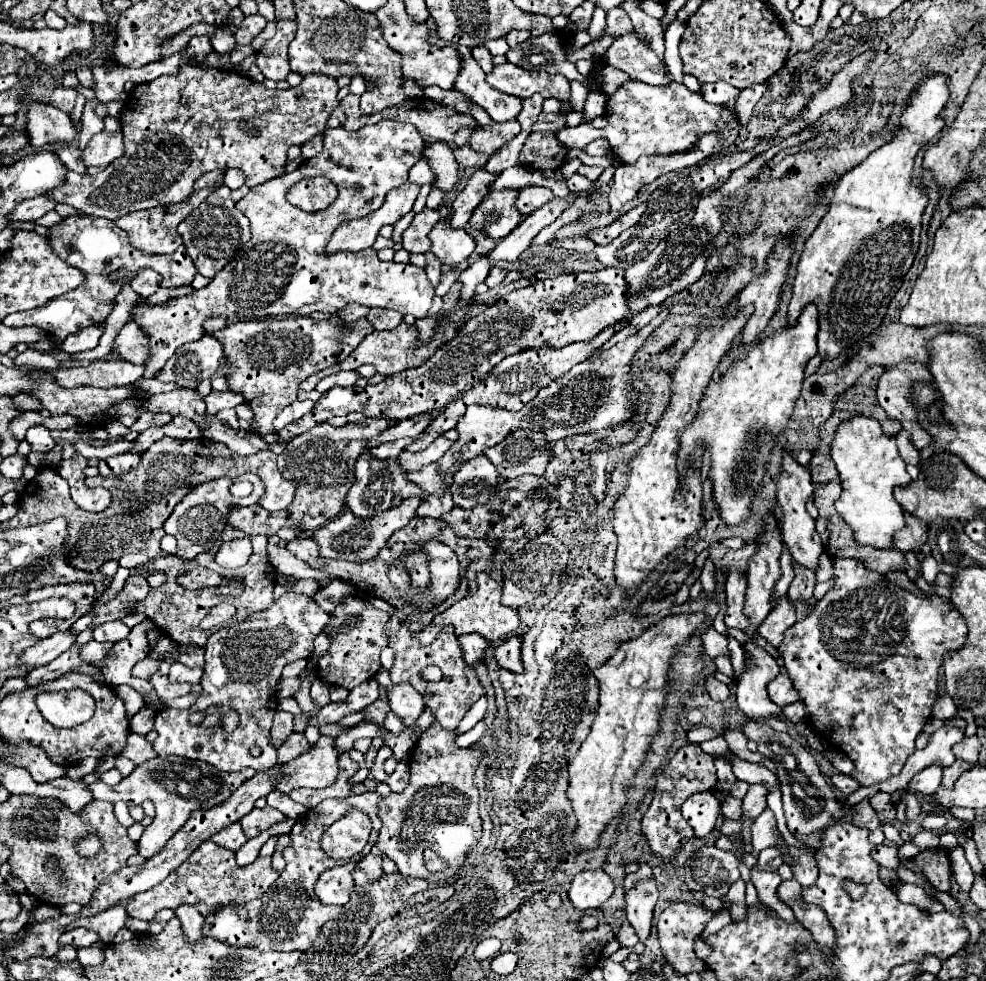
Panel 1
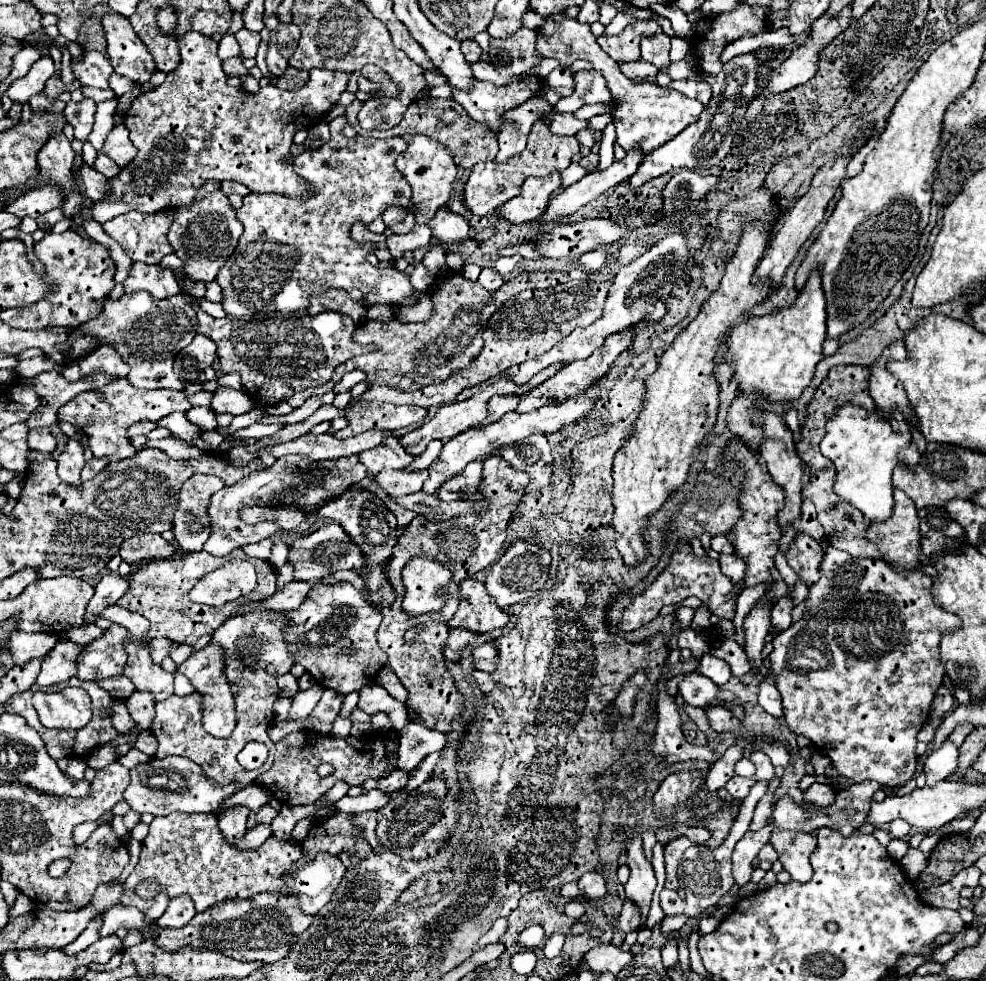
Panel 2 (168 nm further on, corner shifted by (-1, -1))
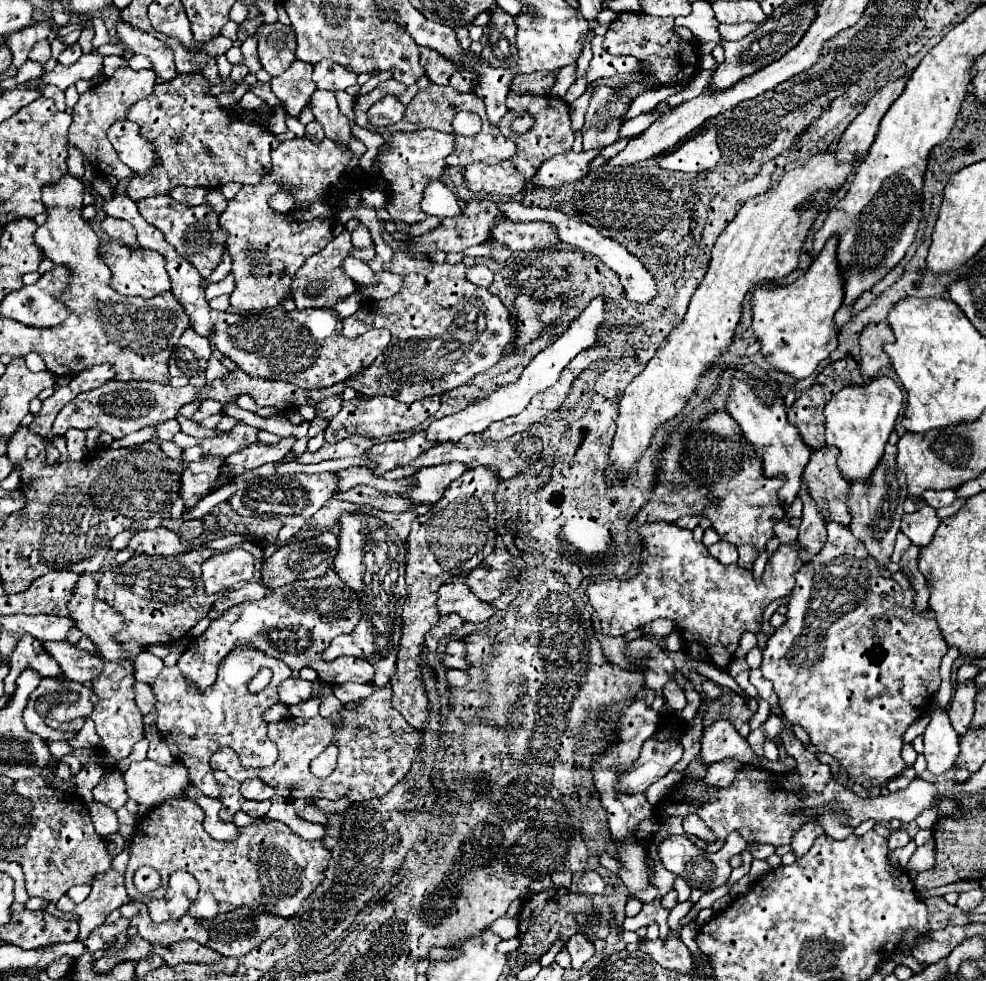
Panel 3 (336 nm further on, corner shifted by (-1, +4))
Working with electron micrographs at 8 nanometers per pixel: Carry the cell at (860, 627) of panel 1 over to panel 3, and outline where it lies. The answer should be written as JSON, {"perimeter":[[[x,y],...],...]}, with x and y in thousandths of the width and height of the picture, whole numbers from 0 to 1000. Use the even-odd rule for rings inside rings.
{"perimeter":[[[842,530],[838,534],[838,538],[840,538],[840,550],[838,550],[838,557],[834,559],[834,563],[828,565],[828,569],[824,569],[817,577],[813,577],[811,583],[807,583],[807,597],[805,597],[803,610],[799,614],[799,626],[797,626],[799,632],[795,638],[791,638],[779,650],[779,659],[775,661],[775,673],[773,673],[771,683],[773,683],[775,691],[785,697],[785,705],[791,712],[795,732],[803,740],[811,738],[822,748],[824,758],[832,767],[846,771],[866,797],[870,797],[878,805],[882,805],[884,801],[899,801],[905,793],[909,793],[919,783],[919,777],[913,771],[913,765],[917,760],[915,750],[923,742],[925,736],[929,736],[933,730],[939,728],[945,709],[951,705],[951,701],[953,701],[951,681],[953,681],[955,669],[961,665],[961,656],[957,654],[953,640],[949,636],[949,628],[943,624],[943,620],[937,622],[935,626],[929,626],[929,616],[927,616],[929,603],[925,599],[917,601],[917,599],[913,599],[913,595],[909,591],[892,587],[892,577],[878,565],[876,555],[872,555],[872,550],[866,548],[866,544],[858,536],[850,536],[846,530]]]}

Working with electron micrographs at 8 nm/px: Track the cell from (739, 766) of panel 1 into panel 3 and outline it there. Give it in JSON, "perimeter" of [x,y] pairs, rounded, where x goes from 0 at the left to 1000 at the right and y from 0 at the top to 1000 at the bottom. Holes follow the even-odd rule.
{"perimeter":[[[657,752],[647,775],[629,791],[625,803],[633,809],[653,809],[659,799],[680,787],[680,783],[692,773],[692,767],[690,754],[680,752],[677,756],[669,756],[667,752]]]}

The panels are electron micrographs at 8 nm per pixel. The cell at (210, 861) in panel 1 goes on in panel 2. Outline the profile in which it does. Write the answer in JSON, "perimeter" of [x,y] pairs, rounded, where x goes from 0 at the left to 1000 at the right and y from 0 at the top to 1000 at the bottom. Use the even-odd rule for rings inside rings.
{"perimeter":[[[172,829],[166,833],[158,833],[152,839],[152,849],[144,857],[142,878],[126,898],[126,912],[122,920],[136,923],[150,937],[158,939],[166,929],[176,910],[191,910],[197,916],[199,929],[205,931],[217,920],[231,916],[252,916],[262,910],[298,910],[304,918],[304,929],[310,933],[320,933],[337,914],[345,896],[351,888],[347,878],[333,870],[323,870],[318,876],[302,882],[300,888],[292,890],[293,882],[307,874],[305,860],[295,856],[282,857],[280,853],[272,853],[262,865],[243,867],[233,861],[223,845],[219,843],[219,833],[209,829]],[[146,896],[160,896],[164,908],[158,916],[148,918],[136,910],[136,904]]]}

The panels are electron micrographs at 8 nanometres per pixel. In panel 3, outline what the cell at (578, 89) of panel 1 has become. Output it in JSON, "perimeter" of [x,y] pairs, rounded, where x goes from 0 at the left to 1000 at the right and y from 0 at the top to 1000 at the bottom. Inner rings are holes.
{"perimeter":[[[572,67],[564,73],[564,84],[562,84],[562,90],[560,90],[560,98],[566,98],[566,100],[572,100],[576,90],[582,86],[584,82],[584,75],[582,75],[582,67]]]}

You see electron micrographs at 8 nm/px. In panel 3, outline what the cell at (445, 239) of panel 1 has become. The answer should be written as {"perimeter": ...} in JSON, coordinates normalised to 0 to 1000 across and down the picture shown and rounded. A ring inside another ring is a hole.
{"perimeter":[[[440,183],[432,190],[430,194],[430,202],[428,202],[428,214],[434,220],[442,220],[442,222],[467,222],[469,212],[462,204],[462,200],[450,190],[450,186]]]}

